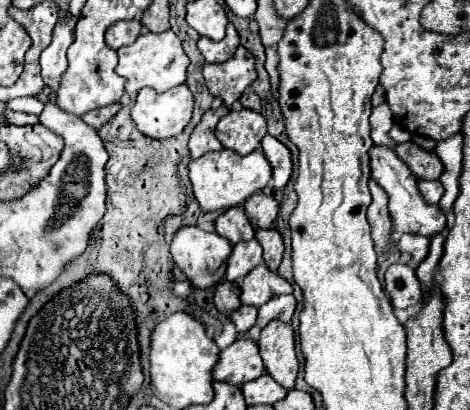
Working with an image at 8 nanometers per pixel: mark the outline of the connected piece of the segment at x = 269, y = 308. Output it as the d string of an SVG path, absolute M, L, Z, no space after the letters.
M279 295L279 297L273 297L271 301L267 301L265 305L259 307L259 315L257 315L257 327L263 329L269 321L273 319L279 319L283 323L289 323L291 317L293 317L293 311L295 311L295 299L293 295Z

